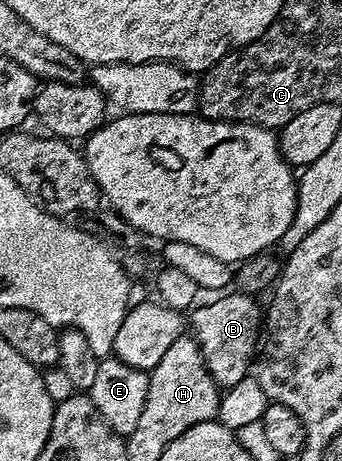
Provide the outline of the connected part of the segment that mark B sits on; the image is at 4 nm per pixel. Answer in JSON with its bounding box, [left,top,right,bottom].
[190,291,262,389]

